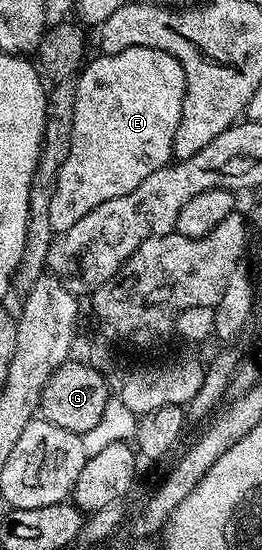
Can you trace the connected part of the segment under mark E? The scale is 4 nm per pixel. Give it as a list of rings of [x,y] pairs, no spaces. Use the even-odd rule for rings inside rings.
[[[127,48],[118,54],[101,54],[80,71],[76,79],[75,124],[71,127],[71,152],[59,168],[59,184],[55,184],[55,196],[51,200],[51,228],[63,232],[87,212],[115,200],[115,196],[127,196],[151,172],[170,165],[173,158],[173,141],[179,128],[179,116],[183,112],[185,77],[181,62],[155,48]]]

